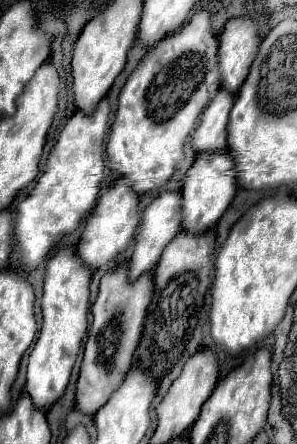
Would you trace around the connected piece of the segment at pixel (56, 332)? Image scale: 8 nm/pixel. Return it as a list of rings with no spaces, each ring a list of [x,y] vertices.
[[[74,248],[56,250],[46,264],[44,296],[42,296],[42,328],[40,336],[30,352],[26,392],[30,394],[34,406],[48,410],[66,390],[70,372],[78,358],[82,338],[88,328],[88,298],[90,298],[90,278],[92,270],[78,258]]]

